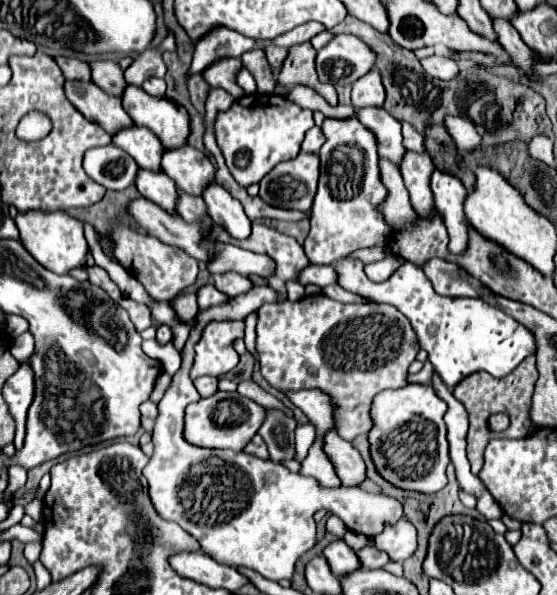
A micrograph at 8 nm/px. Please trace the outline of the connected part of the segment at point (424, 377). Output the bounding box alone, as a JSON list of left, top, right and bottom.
[406,361,432,383]

